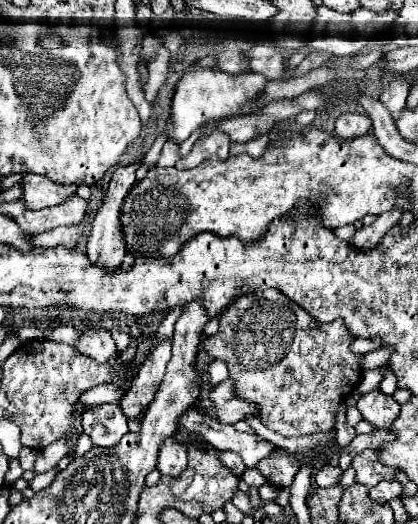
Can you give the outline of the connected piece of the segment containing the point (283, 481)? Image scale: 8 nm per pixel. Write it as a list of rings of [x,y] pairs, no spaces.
[[[275,449],[269,457],[265,457],[257,465],[257,469],[275,487],[289,487],[293,483],[293,477],[299,471],[299,465],[297,465],[297,459],[295,457],[287,455],[281,449]]]

